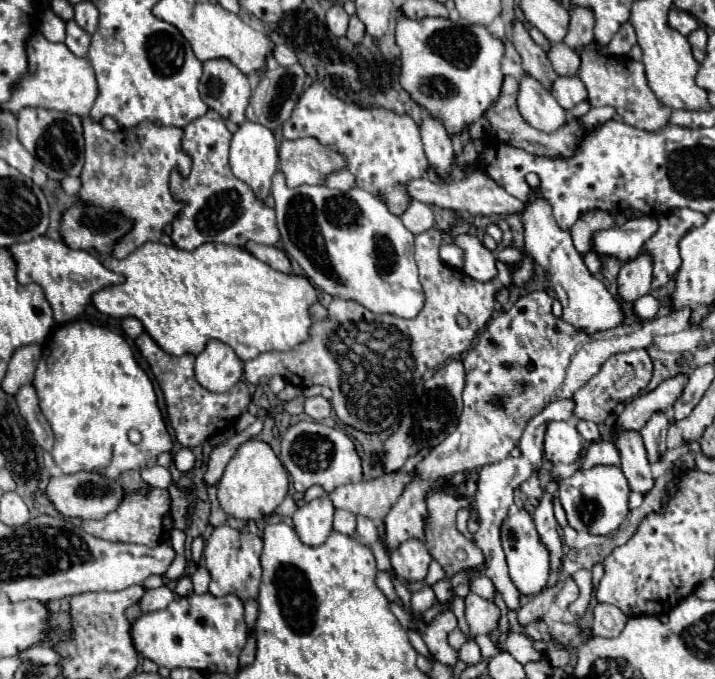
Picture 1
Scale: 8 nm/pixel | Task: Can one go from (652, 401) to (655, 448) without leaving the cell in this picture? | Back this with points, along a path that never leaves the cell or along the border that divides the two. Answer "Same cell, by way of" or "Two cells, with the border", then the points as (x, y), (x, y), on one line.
Two cells, with the border (640, 432), (640, 429), (644, 427), (644, 425), (650, 420), (650, 417), (652, 417), (654, 413), (669, 413)

